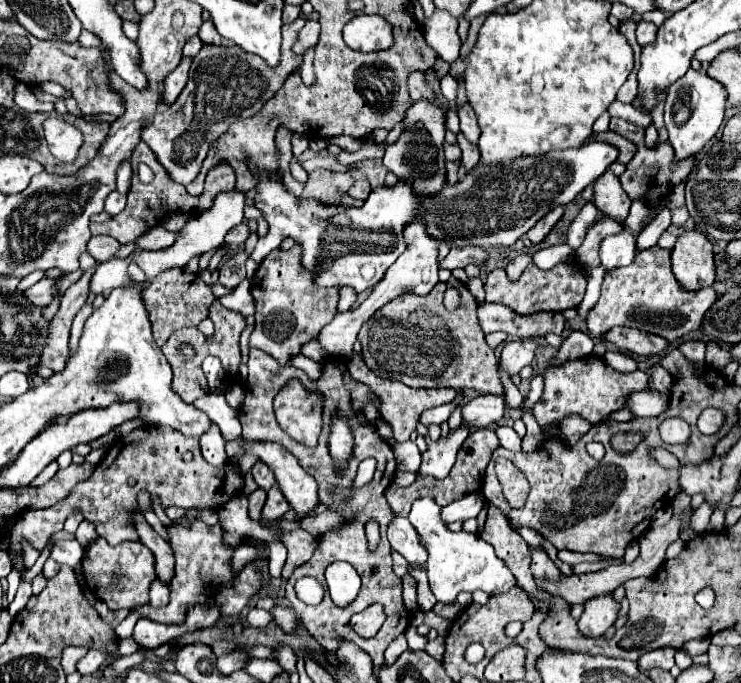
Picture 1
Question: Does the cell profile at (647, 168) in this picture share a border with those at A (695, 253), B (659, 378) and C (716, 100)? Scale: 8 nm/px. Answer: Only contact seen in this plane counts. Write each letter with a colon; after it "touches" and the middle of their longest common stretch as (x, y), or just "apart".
A: apart
B: apart
C: touches (675, 152)

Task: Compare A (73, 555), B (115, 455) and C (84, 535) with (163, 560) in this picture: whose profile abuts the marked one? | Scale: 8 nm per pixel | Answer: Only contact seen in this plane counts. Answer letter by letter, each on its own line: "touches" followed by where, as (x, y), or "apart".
A: apart
B: touches (132, 522)
C: apart

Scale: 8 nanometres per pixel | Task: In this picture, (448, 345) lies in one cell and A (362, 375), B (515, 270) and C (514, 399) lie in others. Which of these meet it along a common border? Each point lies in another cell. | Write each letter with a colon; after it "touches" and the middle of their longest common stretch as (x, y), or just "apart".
A: touches (404, 382)
B: apart
C: touches (503, 385)

